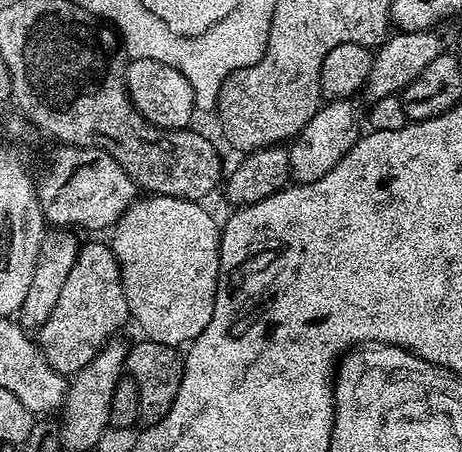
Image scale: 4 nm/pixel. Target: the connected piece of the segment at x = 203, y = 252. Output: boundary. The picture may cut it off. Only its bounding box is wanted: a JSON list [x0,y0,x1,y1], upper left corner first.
[111,194,221,348]

